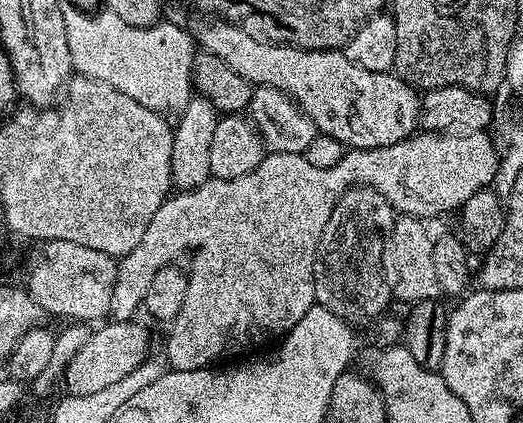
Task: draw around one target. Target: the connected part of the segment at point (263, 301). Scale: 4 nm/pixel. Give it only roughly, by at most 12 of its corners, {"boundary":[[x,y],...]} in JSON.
{"boundary":[[479,131],[265,154],[166,198],[119,260],[131,320],[188,243],[173,371],[287,335],[334,205],[372,187],[429,221],[495,180]]}

